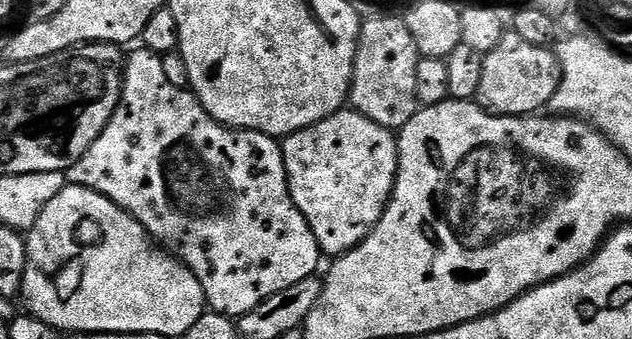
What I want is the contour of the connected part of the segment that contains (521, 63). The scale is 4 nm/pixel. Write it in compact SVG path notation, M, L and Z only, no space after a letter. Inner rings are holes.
M513 32L502 35L500 44L487 52L477 103L496 118L524 118L545 111L562 83L562 65L551 47L537 46Z

